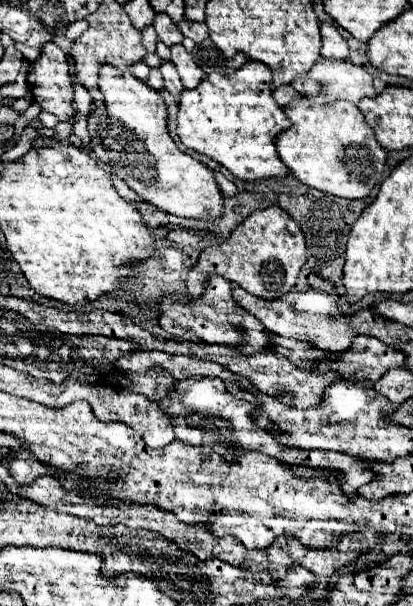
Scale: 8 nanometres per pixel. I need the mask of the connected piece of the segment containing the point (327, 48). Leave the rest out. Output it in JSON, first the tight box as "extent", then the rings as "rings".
{"extent":[321,22,349,58],"rings":[[[321,22],[321,36],[323,36],[321,56],[325,58],[347,58],[349,56],[347,40],[339,34],[339,30],[331,22]]]}

